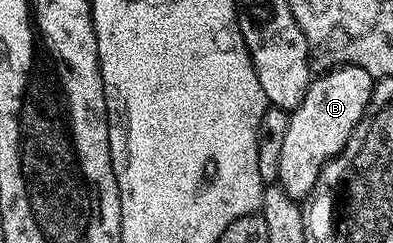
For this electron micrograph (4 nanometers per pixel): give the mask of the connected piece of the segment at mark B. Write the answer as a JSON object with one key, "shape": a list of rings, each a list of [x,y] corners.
{"shape":[[[336,67],[312,78],[301,105],[298,109],[290,112],[291,127],[285,133],[285,142],[281,153],[281,169],[277,183],[278,186],[285,189],[285,193],[289,197],[303,201],[311,194],[321,169],[334,155],[341,154],[345,149],[353,129],[361,121],[361,117],[369,105],[369,97],[373,93],[375,84],[376,80],[360,67]]]}

